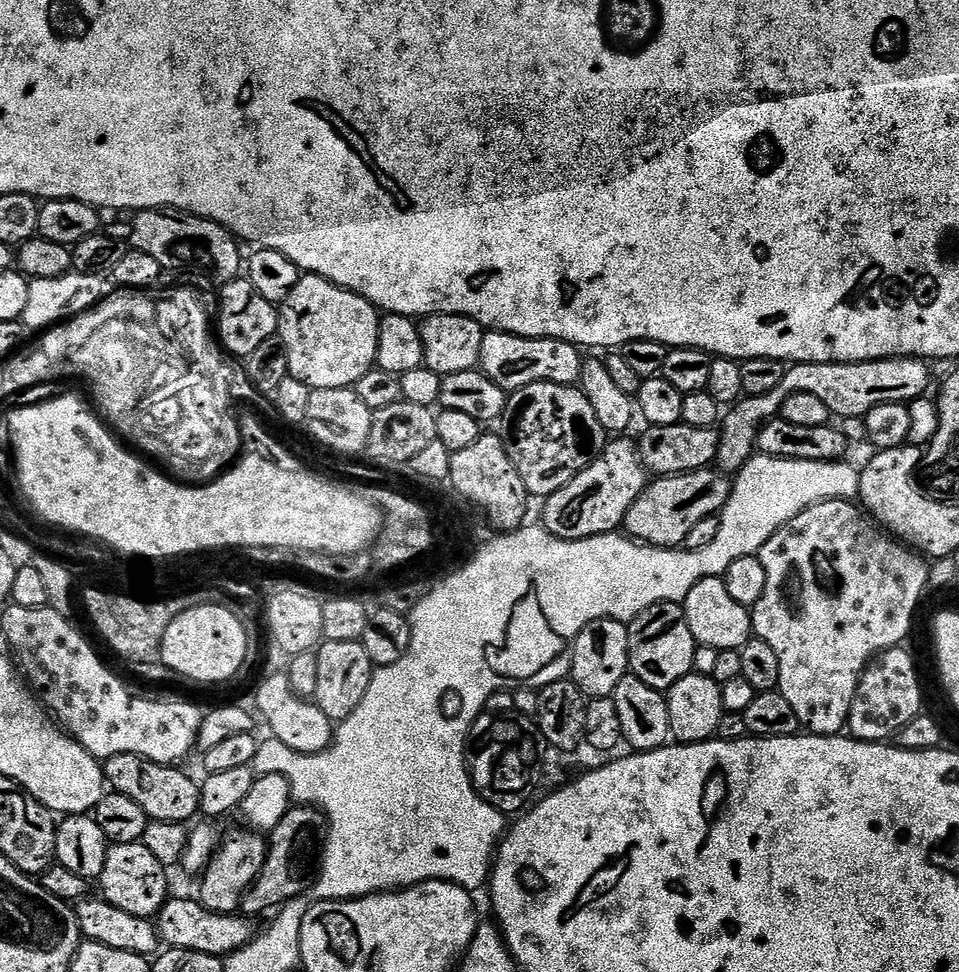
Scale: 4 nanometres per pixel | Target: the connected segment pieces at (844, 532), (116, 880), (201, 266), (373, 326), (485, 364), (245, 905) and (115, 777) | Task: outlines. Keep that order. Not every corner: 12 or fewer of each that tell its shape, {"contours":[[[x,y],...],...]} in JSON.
{"contours":[[[827,500],[758,553],[753,633],[813,736],[905,643],[930,564]],[[144,843],[113,844],[98,881],[110,906],[155,918],[166,868]],[[140,210],[131,247],[215,286],[237,279],[231,232],[201,216]],[[321,276],[279,305],[288,374],[351,388],[381,313]],[[485,331],[479,371],[506,393],[575,385],[585,357],[558,338]],[[293,806],[239,911],[301,899],[320,871],[328,817]],[[134,754],[103,761],[105,785],[149,821],[187,825],[200,785]]]}

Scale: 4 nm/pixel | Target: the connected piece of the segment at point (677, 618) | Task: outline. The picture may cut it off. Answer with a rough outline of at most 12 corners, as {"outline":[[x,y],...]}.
{"outline":[[681,603],[629,623],[631,673],[667,692],[693,671],[698,645]]}

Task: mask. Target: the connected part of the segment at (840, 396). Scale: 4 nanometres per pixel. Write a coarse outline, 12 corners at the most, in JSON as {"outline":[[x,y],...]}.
{"outline":[[915,356],[785,367],[770,394],[723,413],[715,467],[735,474],[790,394],[815,394],[833,417],[925,395]]}

